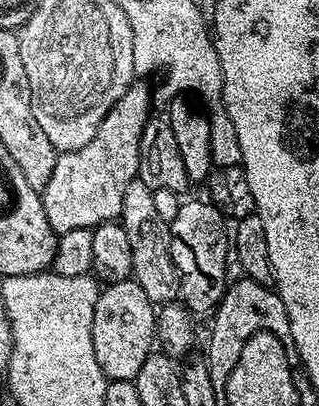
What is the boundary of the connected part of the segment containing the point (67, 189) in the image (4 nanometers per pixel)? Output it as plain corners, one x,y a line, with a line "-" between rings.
130,85
119,103
107,111
103,123
99,123
99,131
95,131
95,139
91,139
87,147
79,147
58,156
47,185
40,192
41,202
47,211
47,223
51,223
58,235
75,231
75,227
93,229
120,218
127,183
138,180
141,136
151,116
149,93
151,97
151,89
145,85

